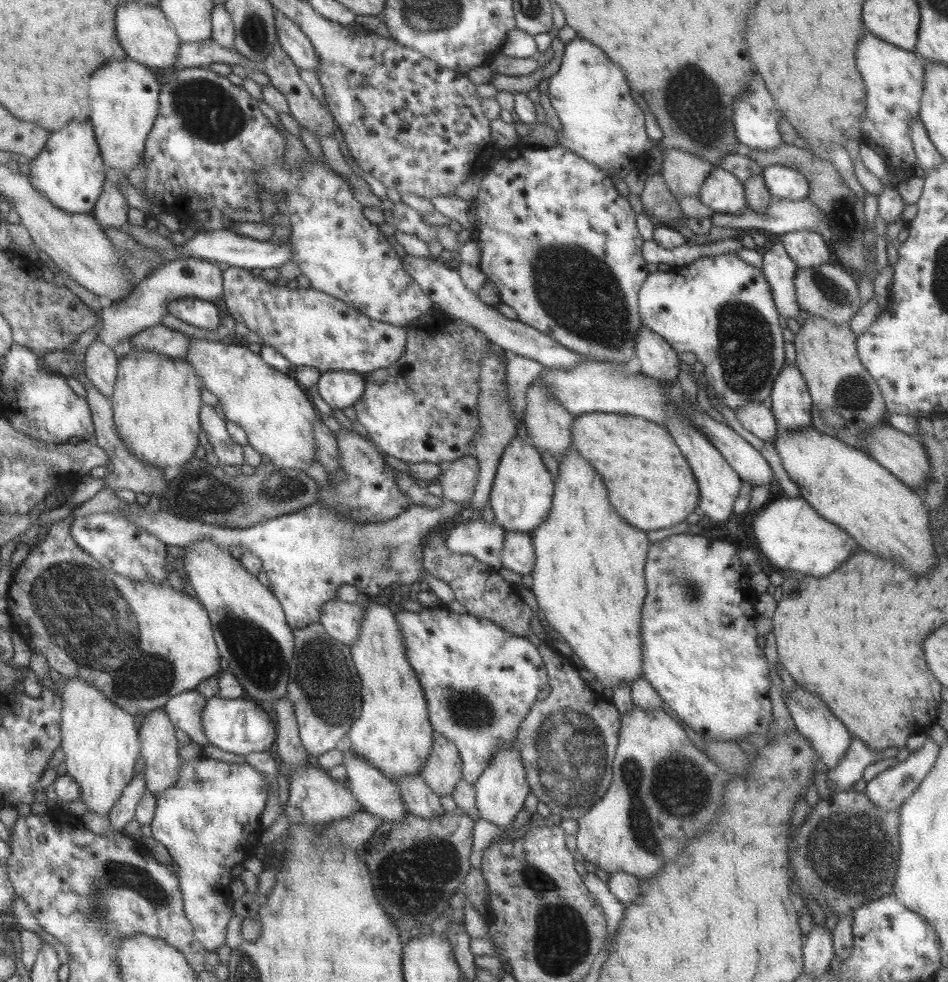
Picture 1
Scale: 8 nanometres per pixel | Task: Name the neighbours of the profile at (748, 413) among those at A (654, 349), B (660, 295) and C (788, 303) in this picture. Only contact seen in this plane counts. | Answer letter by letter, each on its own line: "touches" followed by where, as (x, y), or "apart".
A: apart
B: touches (749, 402)
C: apart

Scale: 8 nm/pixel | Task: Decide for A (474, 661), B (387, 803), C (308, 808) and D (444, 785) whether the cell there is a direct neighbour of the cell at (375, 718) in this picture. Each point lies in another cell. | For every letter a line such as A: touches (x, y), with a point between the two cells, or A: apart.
A: touches (412, 671)
B: touches (370, 765)
C: apart
D: touches (428, 753)

